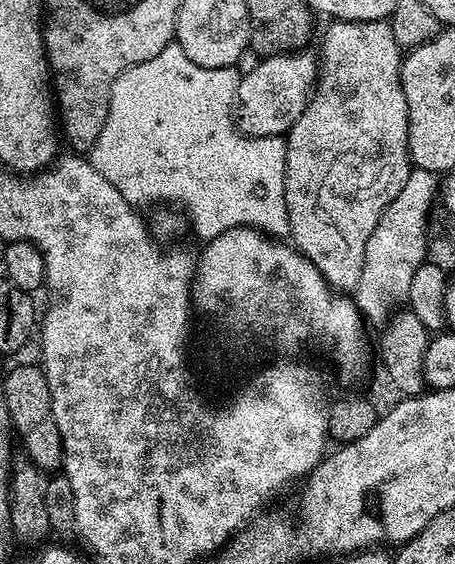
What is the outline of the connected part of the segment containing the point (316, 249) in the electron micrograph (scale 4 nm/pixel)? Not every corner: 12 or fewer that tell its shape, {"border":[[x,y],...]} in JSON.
{"border":[[335,20],[286,132],[287,226],[336,290],[413,167],[387,20]]}

